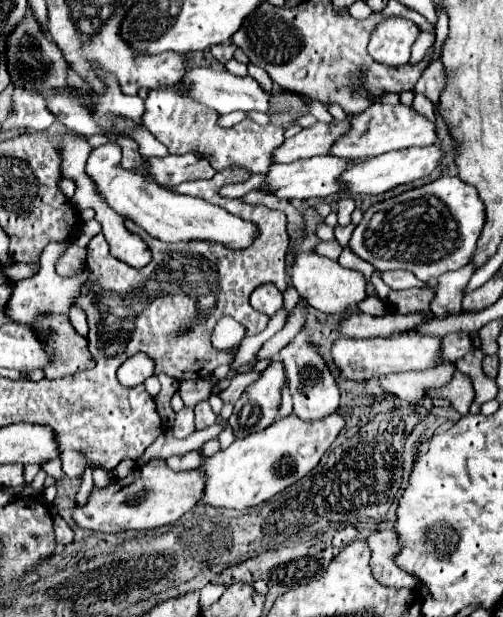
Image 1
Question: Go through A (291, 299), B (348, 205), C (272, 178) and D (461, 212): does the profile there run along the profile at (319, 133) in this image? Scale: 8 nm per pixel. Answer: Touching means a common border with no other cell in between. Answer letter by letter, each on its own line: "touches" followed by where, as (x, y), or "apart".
A: apart
B: apart
C: touches (300, 159)
D: apart

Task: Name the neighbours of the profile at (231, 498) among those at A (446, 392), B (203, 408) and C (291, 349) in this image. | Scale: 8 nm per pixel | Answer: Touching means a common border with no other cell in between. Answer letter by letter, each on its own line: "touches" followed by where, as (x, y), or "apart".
A: apart
B: apart
C: touches (313, 420)

